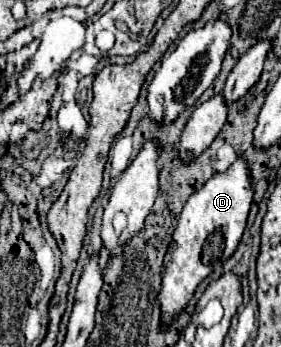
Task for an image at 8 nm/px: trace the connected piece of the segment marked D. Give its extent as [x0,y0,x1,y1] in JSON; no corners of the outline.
[158,160,252,328]

